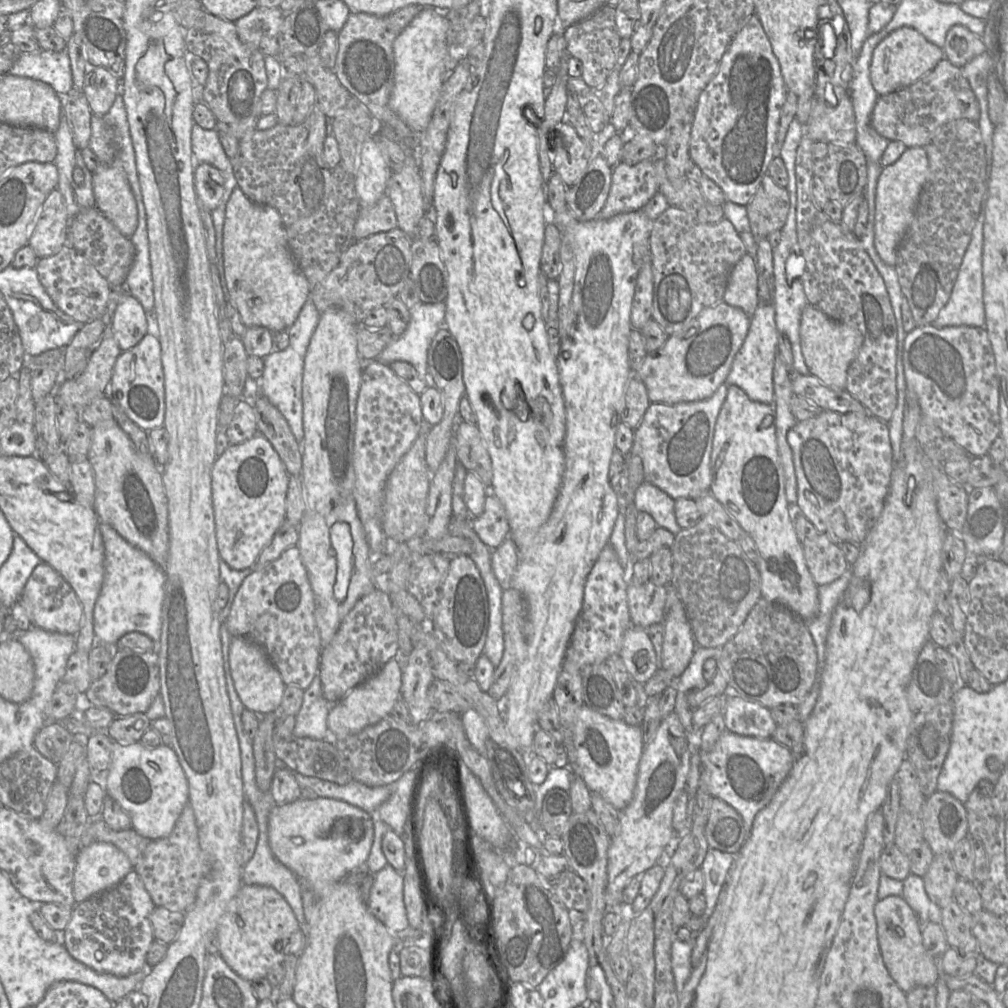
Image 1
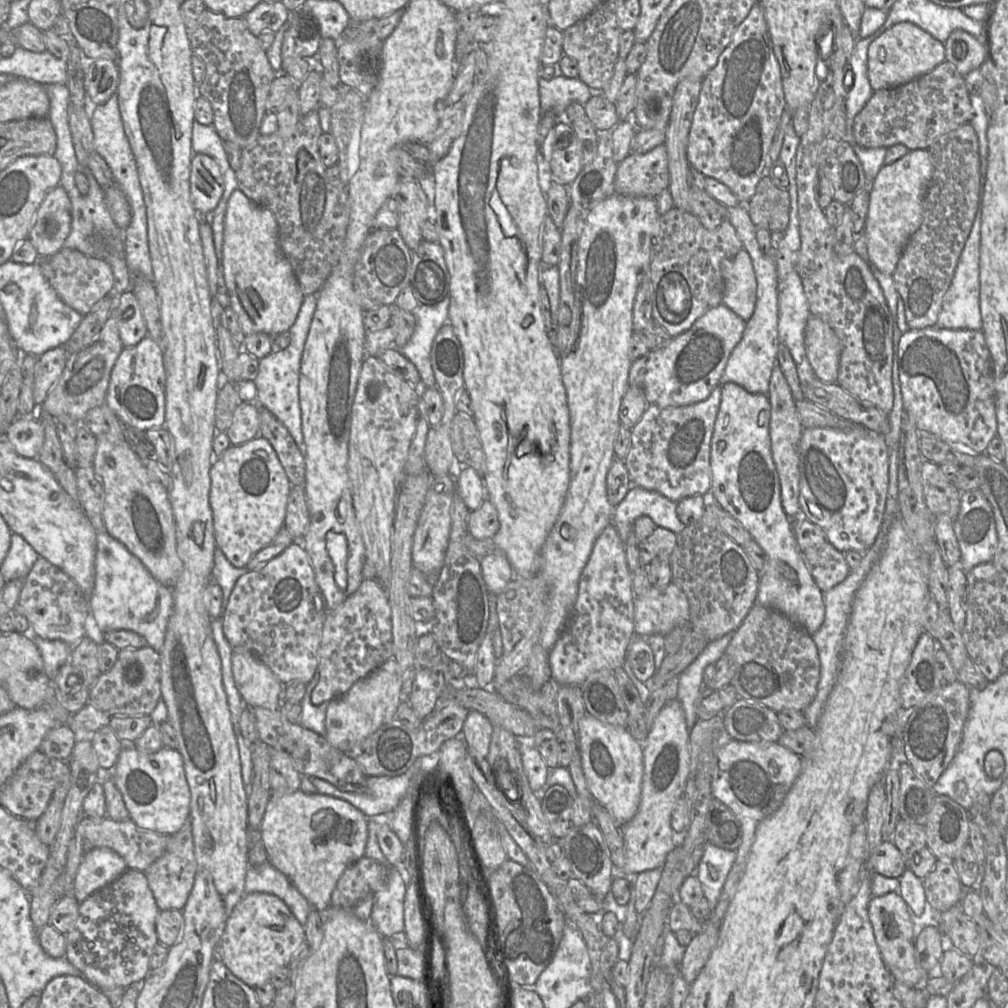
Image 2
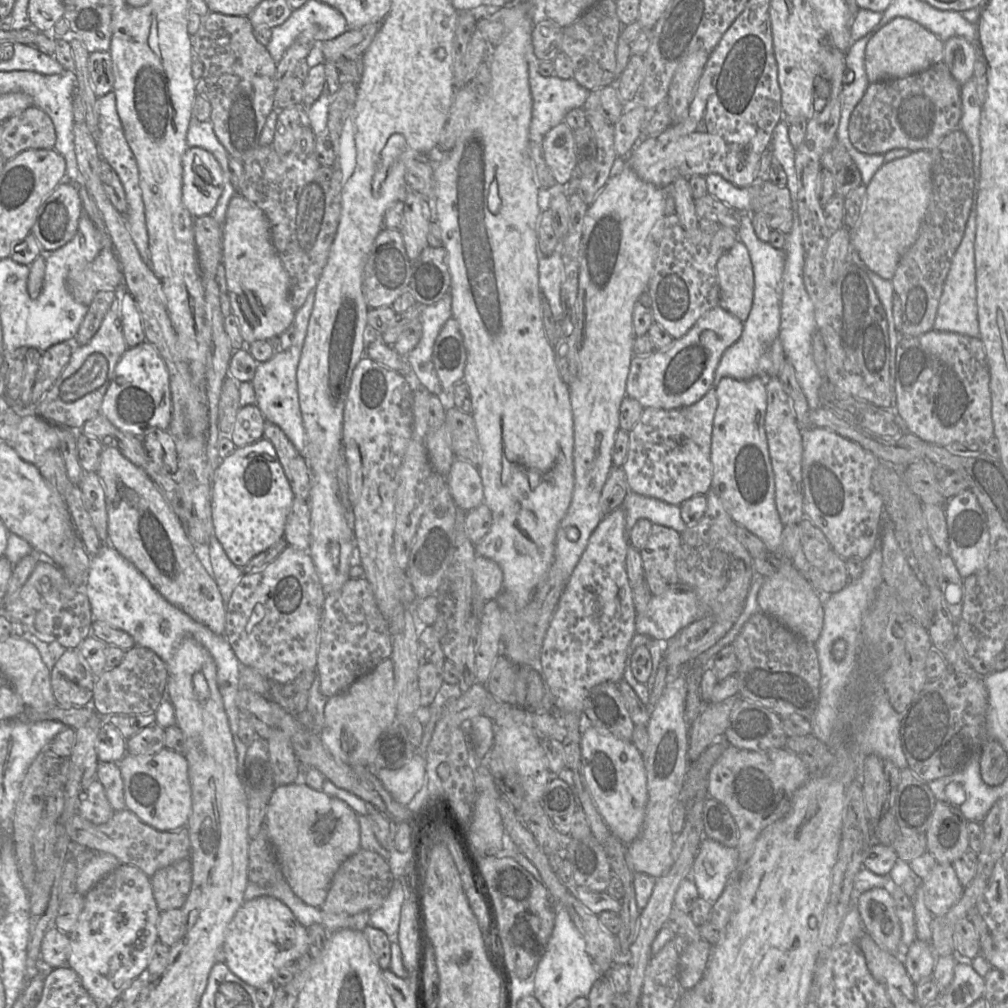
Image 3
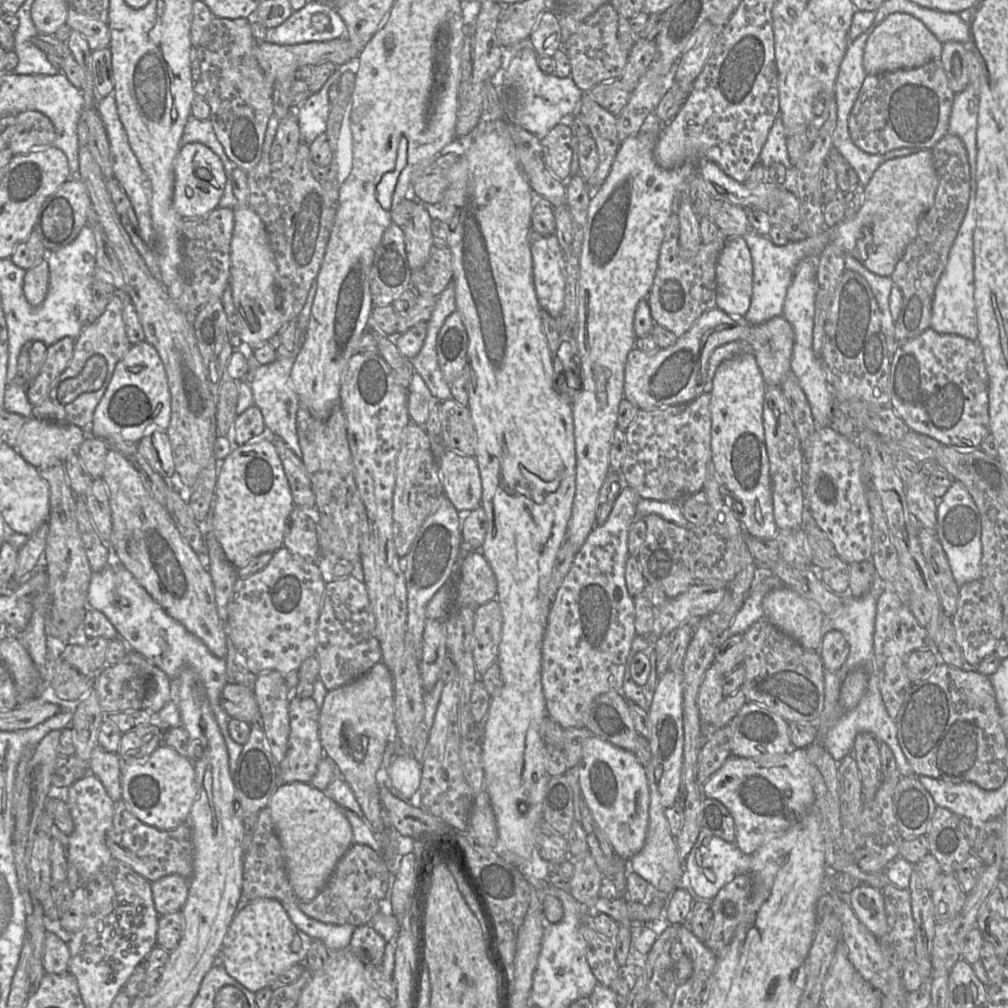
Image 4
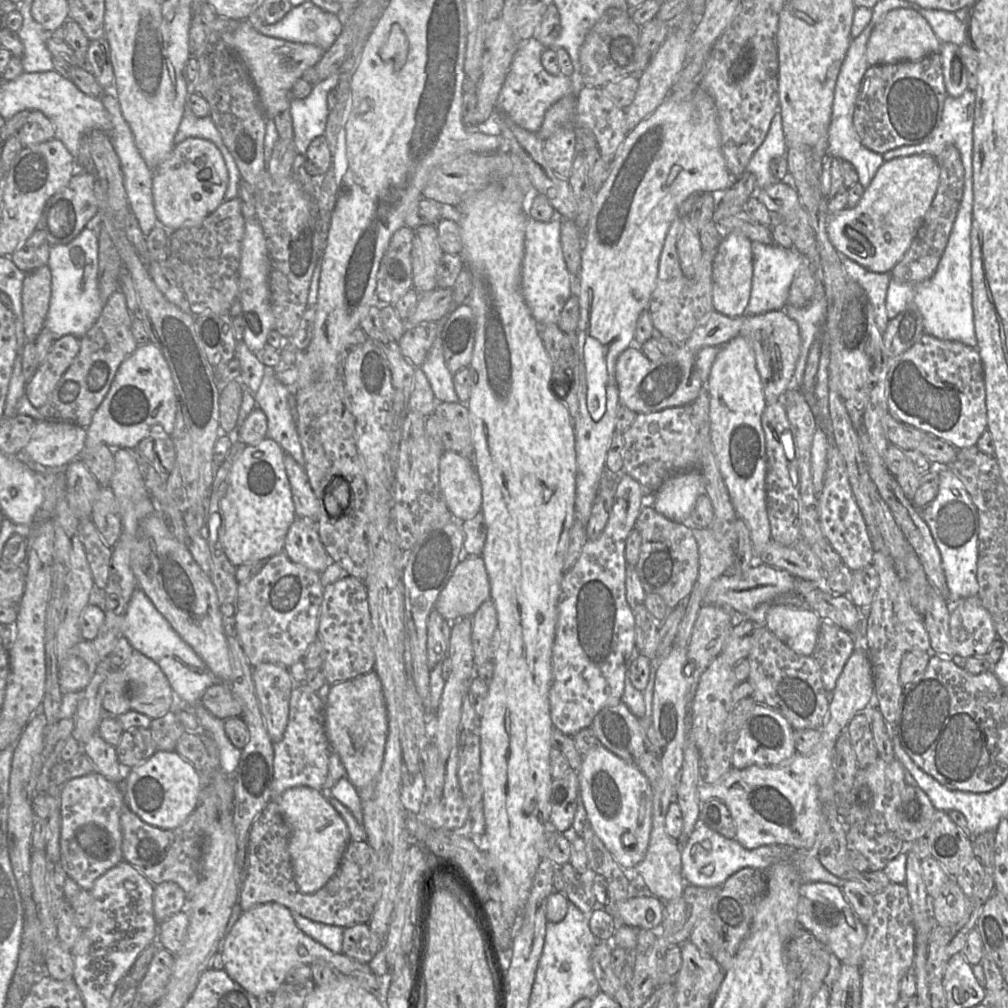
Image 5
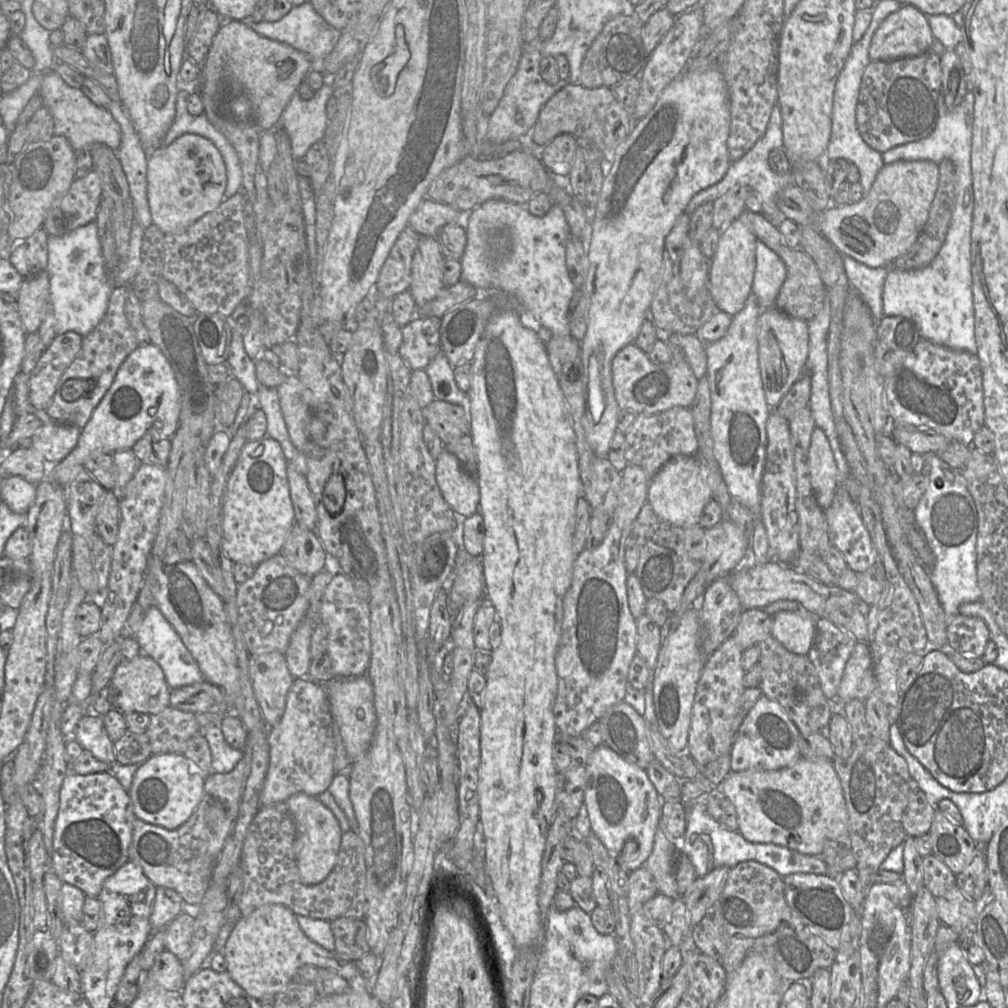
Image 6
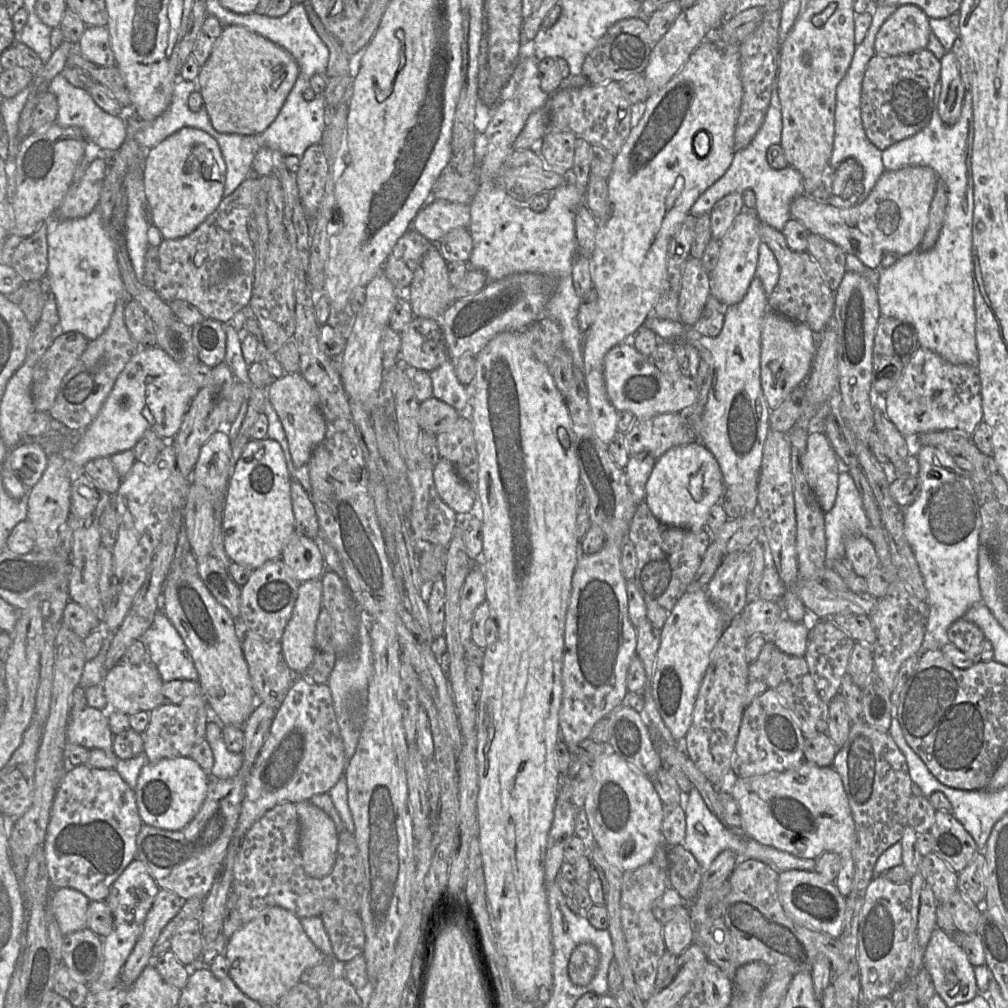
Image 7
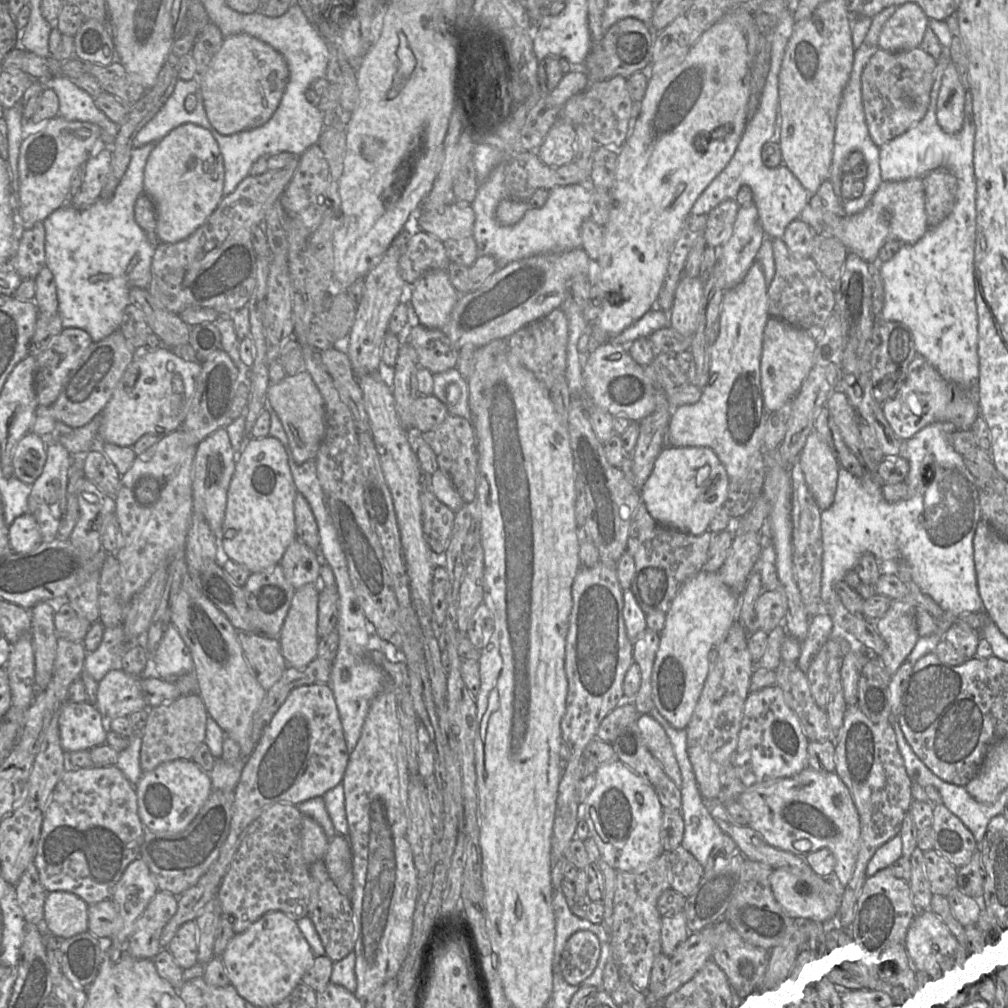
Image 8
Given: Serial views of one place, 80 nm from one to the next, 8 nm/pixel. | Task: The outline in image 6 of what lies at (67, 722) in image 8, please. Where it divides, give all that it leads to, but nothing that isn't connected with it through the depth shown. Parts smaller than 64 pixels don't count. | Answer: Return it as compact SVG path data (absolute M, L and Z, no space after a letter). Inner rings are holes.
M86 712L79 720L71 735L84 750L110 766L118 764L115 758L114 742L105 729L103 716L94 712Z

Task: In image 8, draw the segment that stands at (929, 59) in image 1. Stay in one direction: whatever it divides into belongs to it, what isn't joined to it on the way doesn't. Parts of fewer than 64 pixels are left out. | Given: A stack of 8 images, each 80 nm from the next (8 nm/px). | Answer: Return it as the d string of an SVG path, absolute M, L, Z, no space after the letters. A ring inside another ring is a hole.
M915 3L897 6L894 14L884 24L879 35L879 48L887 52L898 52L920 47L928 17Z

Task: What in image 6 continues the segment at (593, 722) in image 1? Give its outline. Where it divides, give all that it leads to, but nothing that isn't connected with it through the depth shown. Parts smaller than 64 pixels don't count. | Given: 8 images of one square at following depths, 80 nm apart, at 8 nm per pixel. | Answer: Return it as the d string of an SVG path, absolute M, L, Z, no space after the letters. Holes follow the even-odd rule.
M606 744L597 746L586 765L584 803L592 832L626 872L644 866L652 853L661 818L662 799L646 770L625 760Z

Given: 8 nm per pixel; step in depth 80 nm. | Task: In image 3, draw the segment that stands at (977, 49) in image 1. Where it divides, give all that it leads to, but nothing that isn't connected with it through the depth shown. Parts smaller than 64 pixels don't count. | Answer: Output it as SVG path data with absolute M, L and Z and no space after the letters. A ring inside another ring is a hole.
M954 36L944 42L943 62L958 84L962 85L973 78L976 60L976 50L966 39Z

